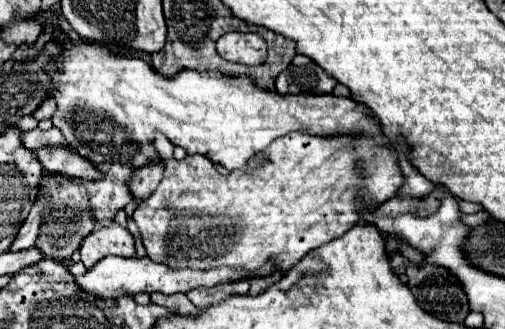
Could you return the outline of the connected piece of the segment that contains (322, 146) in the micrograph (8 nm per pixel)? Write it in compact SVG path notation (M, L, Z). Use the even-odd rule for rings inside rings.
M288 133L286 137L280 137L278 141L274 141L268 149L264 149L258 157L250 159L250 165L246 171L232 171L230 175L220 175L212 161L200 155L188 155L182 161L176 161L172 151L168 153L160 153L164 157L164 179L158 185L158 189L152 193L150 199L146 199L134 213L134 221L142 233L142 241L144 247L148 251L148 257L156 263L164 263L172 269L212 269L212 267L236 267L236 269L246 269L246 271L258 271L264 263L274 261L280 269L290 269L292 265L296 265L308 251L330 243L332 239L342 237L342 233L346 233L350 227L354 227L360 221L358 215L358 207L356 207L356 199L362 199L364 207L376 207L388 199L394 197L394 193L398 193L398 185L402 185L402 173L398 173L398 163L394 161L394 157L390 157L390 153L386 153L386 149L378 149L378 145L374 145L374 141L350 141L350 137L314 137L310 133ZM358 161L366 161L366 169L358 169Z

